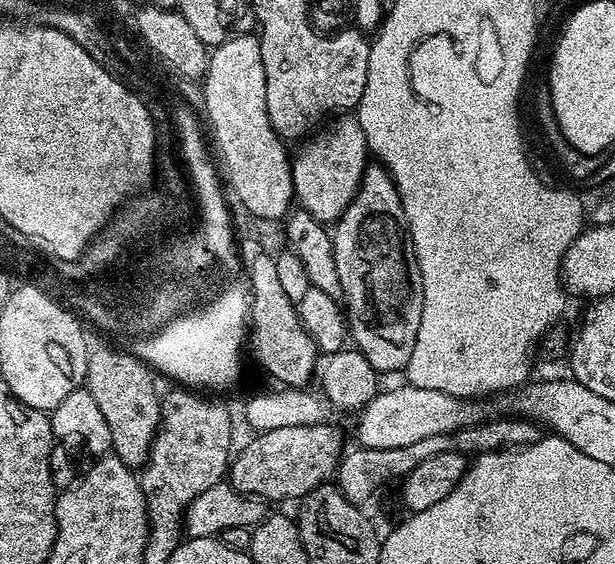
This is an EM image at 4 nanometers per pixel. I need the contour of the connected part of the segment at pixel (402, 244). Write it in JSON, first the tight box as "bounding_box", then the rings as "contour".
{"bounding_box":[332,163,424,374],"contour":[[[367,163],[360,186],[342,217],[333,225],[332,235],[336,275],[340,277],[341,303],[346,313],[349,339],[378,374],[401,373],[408,366],[416,346],[416,334],[420,330],[420,314],[424,306],[424,290],[414,244],[410,240],[410,224],[406,220],[398,186],[390,171],[381,163]]]}

